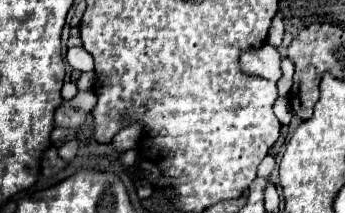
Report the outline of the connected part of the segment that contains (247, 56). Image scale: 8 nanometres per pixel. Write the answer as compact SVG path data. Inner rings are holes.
M263 44L259 48L247 48L241 52L241 68L245 74L257 74L263 78L269 78L273 82L281 76L281 56L275 46Z

